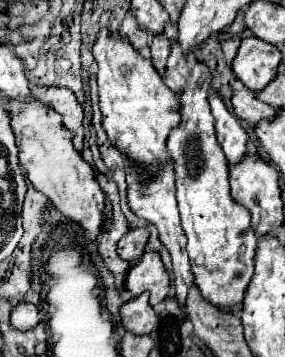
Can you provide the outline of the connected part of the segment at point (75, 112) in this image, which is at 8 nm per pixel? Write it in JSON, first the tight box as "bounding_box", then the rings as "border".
{"bounding_box":[31,87,83,151],"border":[[[31,87],[31,97],[41,103],[51,105],[61,117],[63,127],[73,133],[73,145],[77,151],[83,151],[83,107],[69,89],[61,87]]]}

